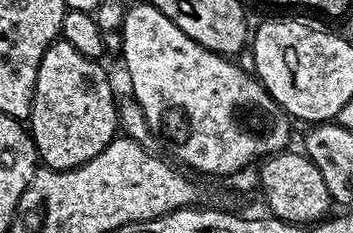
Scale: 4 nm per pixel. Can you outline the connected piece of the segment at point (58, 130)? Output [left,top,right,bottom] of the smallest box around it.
[30,41,118,171]

